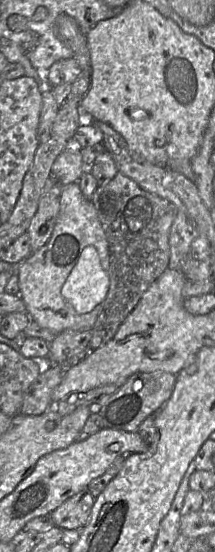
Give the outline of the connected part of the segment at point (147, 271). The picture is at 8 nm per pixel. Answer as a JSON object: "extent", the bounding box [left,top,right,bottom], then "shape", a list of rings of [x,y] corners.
{"extent":[89,171,178,350],"shape":[[[120,171],[108,183],[97,187],[91,202],[106,234],[110,259],[109,289],[89,343],[89,350],[96,350],[113,339],[142,295],[168,268],[169,234],[178,208],[169,200],[143,190]]]}

